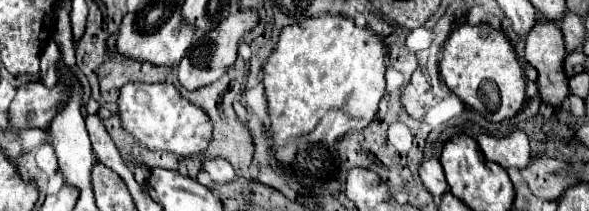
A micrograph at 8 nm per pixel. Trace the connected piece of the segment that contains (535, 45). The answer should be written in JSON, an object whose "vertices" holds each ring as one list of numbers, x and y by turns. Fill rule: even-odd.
{"vertices":[[540,23,526,37,526,61,538,71,538,95,542,103,562,107,568,97,568,77,564,73,564,37,554,23]]}

